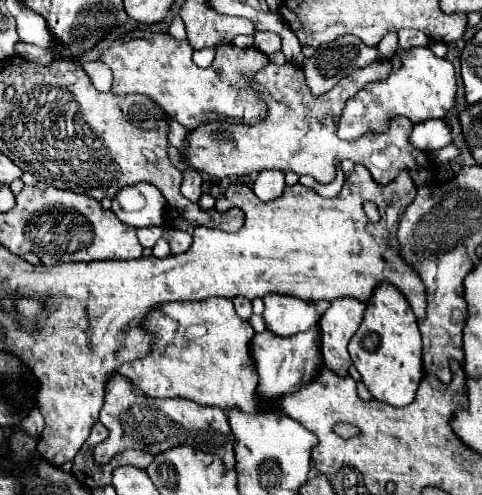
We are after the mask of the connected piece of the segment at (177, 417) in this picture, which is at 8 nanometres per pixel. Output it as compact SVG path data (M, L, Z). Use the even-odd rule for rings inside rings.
M112 375L106 383L100 421L110 431L110 437L94 447L94 461L100 465L108 463L124 449L140 449L160 455L172 447L188 445L220 457L226 469L234 469L234 435L230 431L226 411L220 407L204 407L188 399L154 399L136 391L122 375Z

